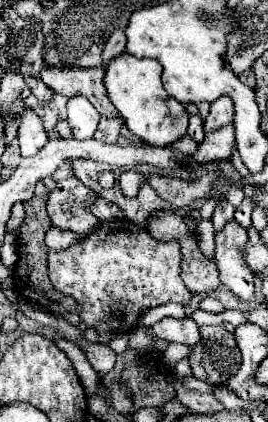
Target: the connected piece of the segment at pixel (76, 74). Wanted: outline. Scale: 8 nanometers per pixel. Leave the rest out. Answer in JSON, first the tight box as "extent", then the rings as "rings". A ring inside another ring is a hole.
{"extent":[40,66,120,116],"rings":[[[44,66],[40,78],[50,90],[66,98],[72,98],[72,94],[82,94],[96,106],[96,110],[102,116],[120,116],[104,92],[102,76],[104,76],[104,68],[66,68],[62,70],[62,68]]]}

